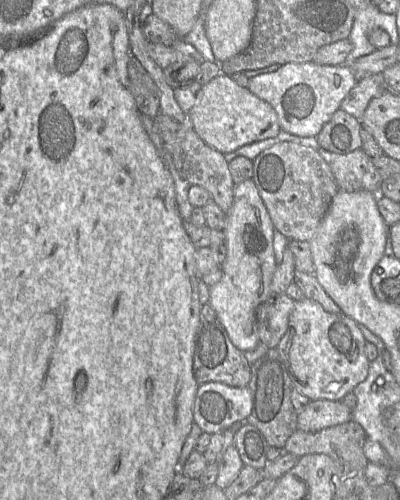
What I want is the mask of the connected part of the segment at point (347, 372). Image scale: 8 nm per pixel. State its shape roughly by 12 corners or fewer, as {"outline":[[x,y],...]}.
{"outline":[[295,301],[276,348],[296,390],[340,401],[368,376],[343,312]]}

